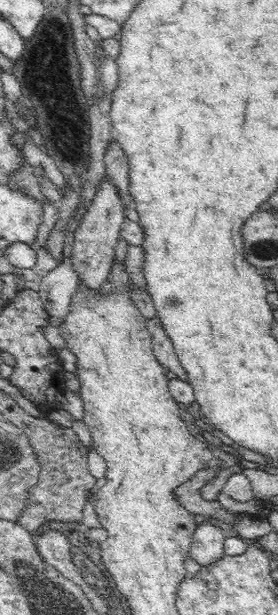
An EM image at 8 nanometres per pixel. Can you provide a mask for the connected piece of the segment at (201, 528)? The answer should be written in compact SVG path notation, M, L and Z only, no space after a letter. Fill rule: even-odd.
M204 521L197 524L192 535L190 556L201 566L221 559L225 555L225 538L227 538L227 534L214 523Z

